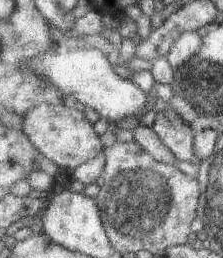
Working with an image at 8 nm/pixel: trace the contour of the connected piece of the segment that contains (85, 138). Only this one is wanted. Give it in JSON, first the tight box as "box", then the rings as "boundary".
{"box":[23,102,105,173],"boundary":[[[42,102],[24,116],[23,126],[27,136],[43,155],[57,162],[64,172],[71,173],[77,167],[101,155],[101,151],[105,151],[105,145],[97,133],[96,124],[92,123],[88,116],[85,111],[70,108],[65,104],[49,105]]]}

